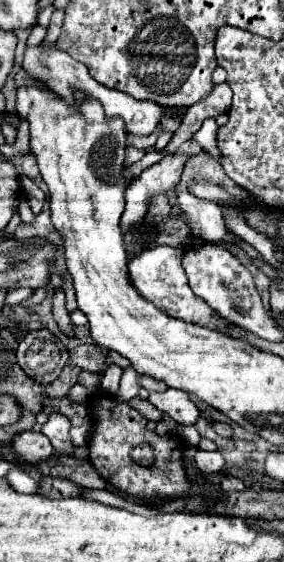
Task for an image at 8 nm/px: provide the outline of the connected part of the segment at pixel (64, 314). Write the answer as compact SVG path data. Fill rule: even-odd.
M57 289L53 298L52 314L60 330L67 336L73 337L74 331L71 324L68 324L71 321L65 306L65 301L66 299L65 293L63 293L63 289Z

